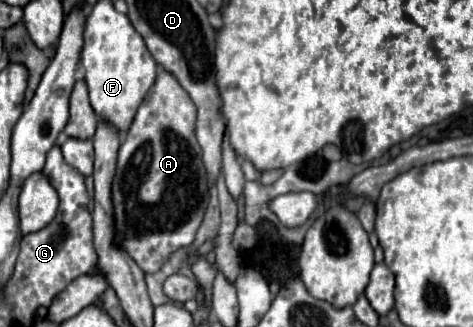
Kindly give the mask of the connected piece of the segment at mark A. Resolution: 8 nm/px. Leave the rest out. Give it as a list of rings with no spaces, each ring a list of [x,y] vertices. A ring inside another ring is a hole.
[[[164,71],[122,139],[112,181],[114,245],[122,247],[144,273],[156,273],[174,251],[192,245],[208,209],[210,181],[202,167],[194,123],[196,107],[190,95]]]

